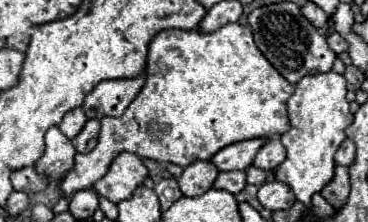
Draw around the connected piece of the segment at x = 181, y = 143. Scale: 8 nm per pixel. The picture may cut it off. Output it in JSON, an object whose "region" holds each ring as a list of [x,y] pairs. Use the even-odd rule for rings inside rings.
{"region":[[[226,24],[216,32],[200,30],[162,30],[150,42],[148,64],[146,64],[146,82],[134,102],[126,108],[120,118],[106,116],[100,128],[100,140],[94,150],[86,154],[76,154],[76,166],[72,174],[60,182],[64,196],[70,196],[78,190],[90,188],[100,180],[112,158],[120,152],[134,152],[140,158],[150,158],[158,162],[172,162],[182,168],[190,166],[194,160],[210,160],[224,146],[250,140],[250,138],[270,138],[284,134],[288,130],[288,112],[286,100],[294,94],[294,86],[280,78],[276,68],[260,54],[254,44],[250,26]]]}

